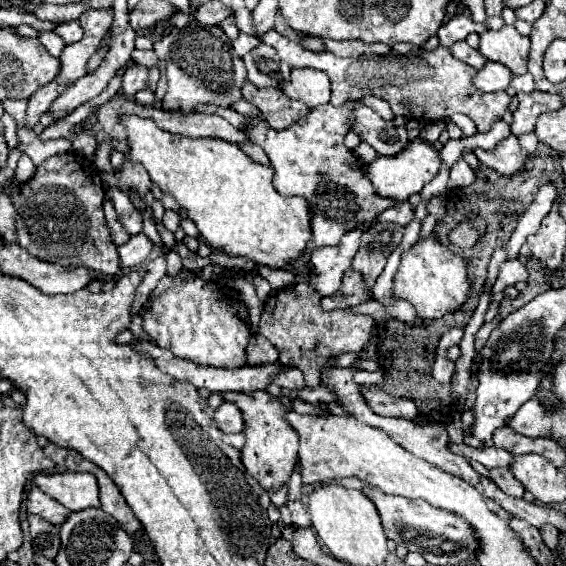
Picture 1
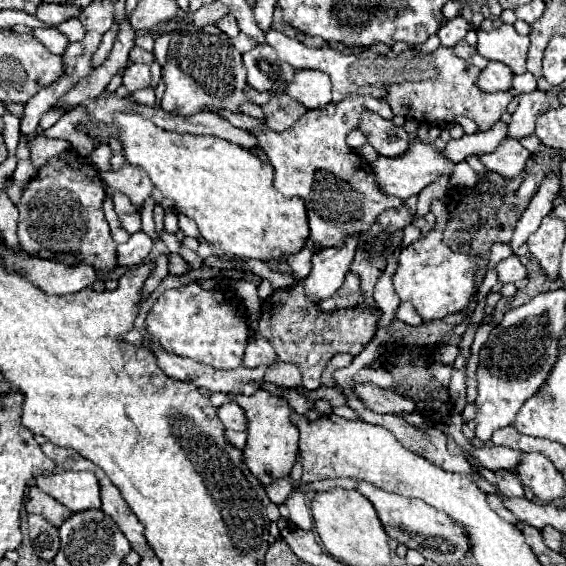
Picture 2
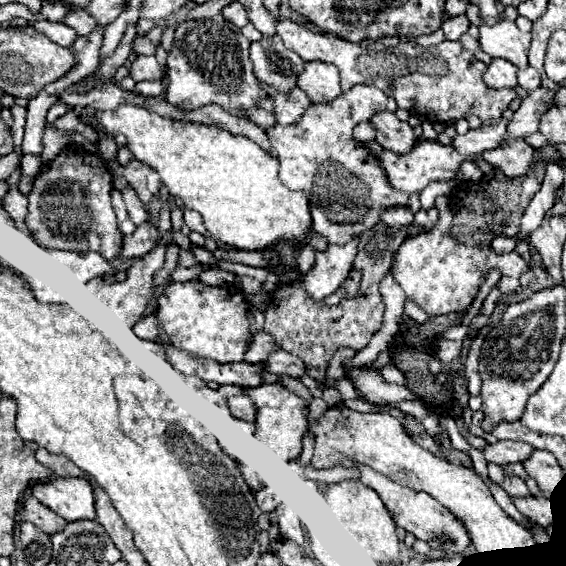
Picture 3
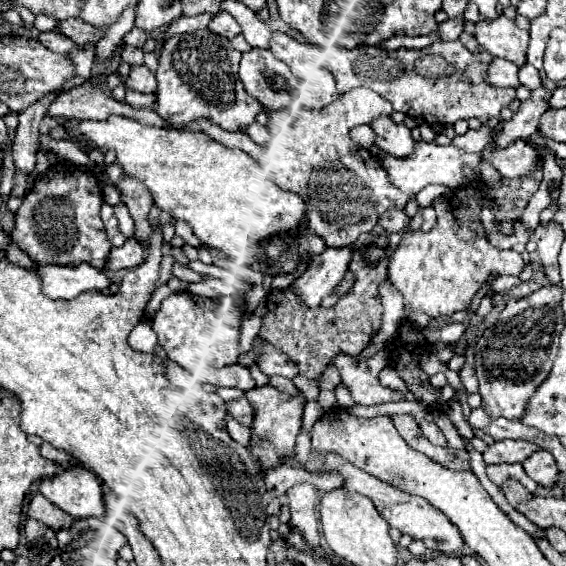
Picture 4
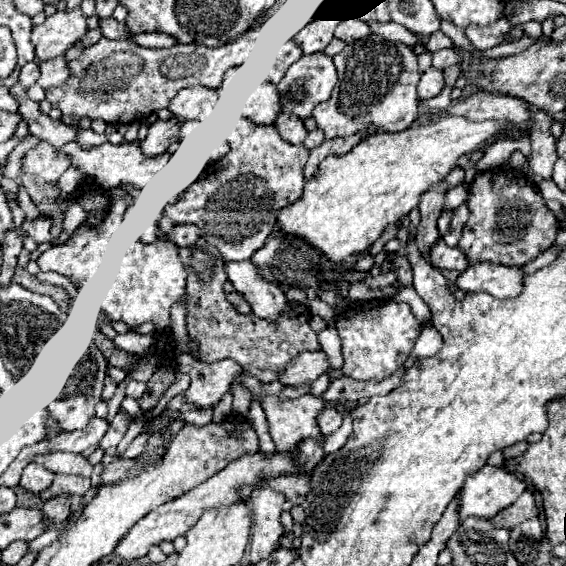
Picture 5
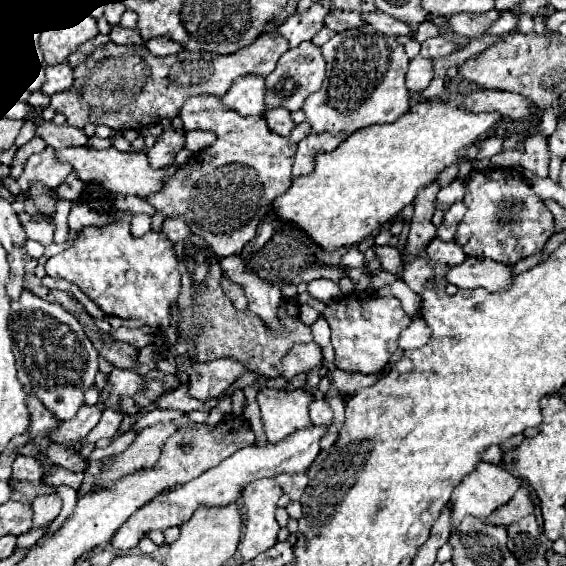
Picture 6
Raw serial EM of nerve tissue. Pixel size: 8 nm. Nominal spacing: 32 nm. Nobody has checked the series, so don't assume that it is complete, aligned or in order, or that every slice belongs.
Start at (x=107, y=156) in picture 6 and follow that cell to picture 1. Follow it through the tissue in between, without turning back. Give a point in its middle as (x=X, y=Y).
(x=397, y=178)

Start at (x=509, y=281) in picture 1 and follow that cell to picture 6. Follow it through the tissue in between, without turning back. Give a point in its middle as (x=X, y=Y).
(x=131, y=278)

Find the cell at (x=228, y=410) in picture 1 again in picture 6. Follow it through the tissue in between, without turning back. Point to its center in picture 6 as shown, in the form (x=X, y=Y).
(x=319, y=413)

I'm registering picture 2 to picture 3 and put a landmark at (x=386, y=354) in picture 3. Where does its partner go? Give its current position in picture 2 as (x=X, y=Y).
(x=381, y=360)

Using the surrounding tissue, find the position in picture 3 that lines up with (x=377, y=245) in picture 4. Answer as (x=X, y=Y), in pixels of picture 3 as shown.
(x=379, y=244)

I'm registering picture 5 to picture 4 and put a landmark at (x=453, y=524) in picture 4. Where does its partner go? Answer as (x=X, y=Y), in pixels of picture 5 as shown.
(x=122, y=535)

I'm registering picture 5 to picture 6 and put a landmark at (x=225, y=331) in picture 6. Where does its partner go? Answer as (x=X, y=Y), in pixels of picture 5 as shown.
(x=227, y=333)

